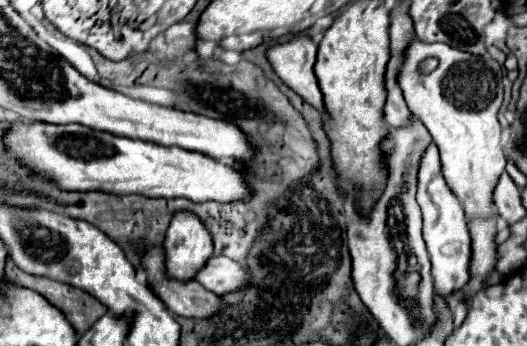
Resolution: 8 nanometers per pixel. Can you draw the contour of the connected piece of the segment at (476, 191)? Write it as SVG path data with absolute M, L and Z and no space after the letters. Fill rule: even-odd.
M415 40L409 48L407 48L407 60L401 68L399 74L399 86L403 90L405 102L411 108L411 112L415 112L415 116L421 118L421 122L427 126L429 134L433 136L433 142L439 148L441 154L441 166L443 166L443 176L451 188L451 192L461 200L463 210L469 218L467 226L469 226L469 236L471 236L471 264L469 264L469 282L453 292L453 300L457 302L469 302L471 296L483 288L487 288L487 278L491 276L491 272L497 270L497 260L499 260L499 252L497 252L497 212L495 212L495 204L493 204L493 190L495 184L499 182L501 172L505 170L507 159L503 150L501 150L501 124L499 124L499 108L503 102L503 66L497 60L487 60L475 54L467 54L459 48L453 48L449 44L425 44ZM435 56L439 58L439 66L423 76L417 72L417 66L421 60Z

